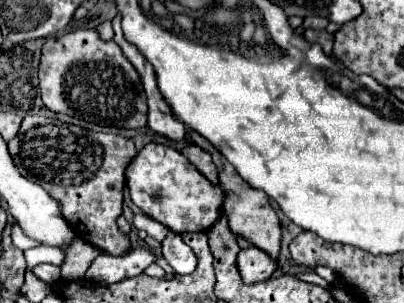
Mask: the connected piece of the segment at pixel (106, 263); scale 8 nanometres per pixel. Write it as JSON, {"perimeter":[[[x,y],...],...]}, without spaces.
{"perimeter":[[[136,247],[124,257],[114,257],[104,253],[96,257],[94,263],[88,267],[86,279],[96,283],[116,283],[116,281],[140,275],[148,265],[156,261],[158,261],[156,253],[148,247]]]}

